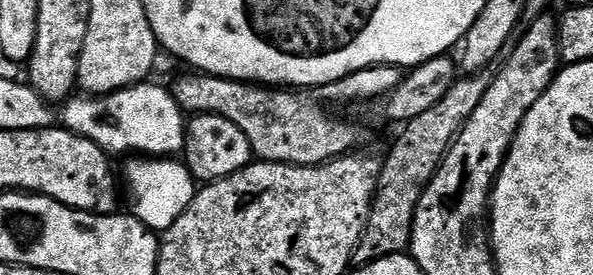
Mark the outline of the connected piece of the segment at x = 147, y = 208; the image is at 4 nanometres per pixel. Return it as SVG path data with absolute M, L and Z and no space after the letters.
M133 157L129 161L130 163L125 167L125 183L123 179L123 187L124 190L125 187L129 190L129 199L133 202L131 214L154 233L168 231L169 227L175 225L178 217L189 207L189 203L194 197L195 180L193 174L189 172L184 162L173 157Z

